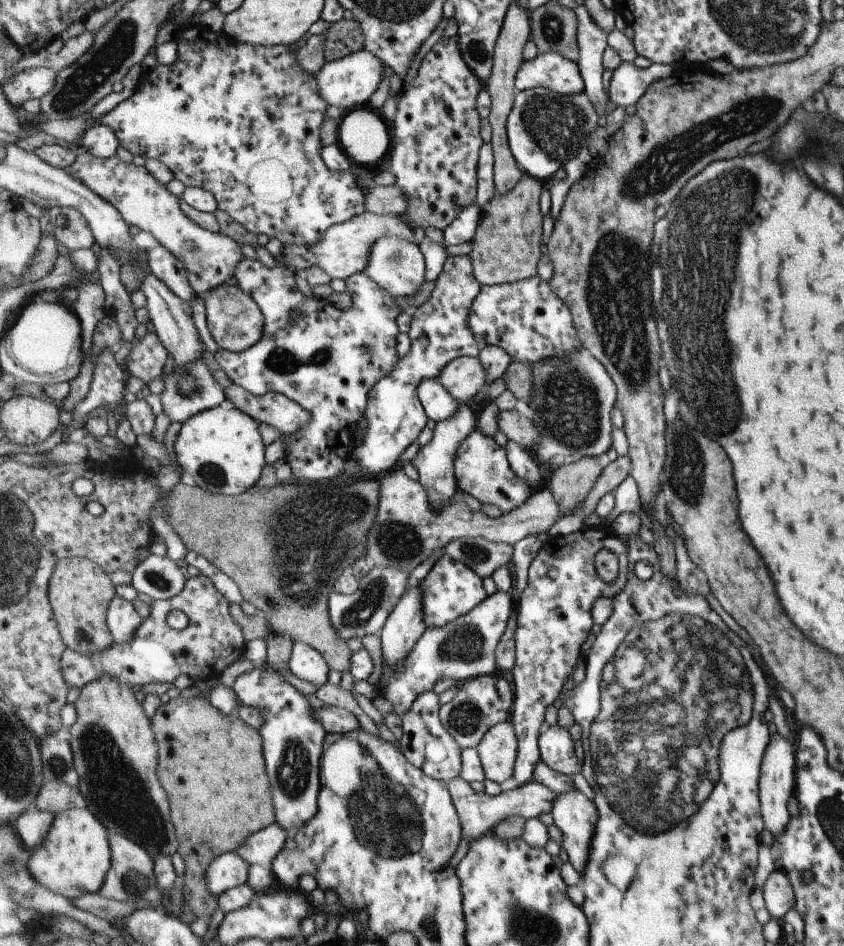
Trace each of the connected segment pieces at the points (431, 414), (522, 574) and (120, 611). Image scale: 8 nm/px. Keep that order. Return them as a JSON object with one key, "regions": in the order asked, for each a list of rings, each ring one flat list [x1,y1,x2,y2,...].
{"regions":[[[425,379,418,386,418,395,426,408,428,418,439,421,451,418,459,408,457,402,438,379]],[[531,535,519,540,517,544,513,544,515,552,513,552,511,567,515,575,515,591,519,596,527,584,529,566,531,566,531,562,537,556,542,544,543,542,538,540,536,536]],[[119,596,111,600,109,610,107,610,108,625,114,641,116,643,131,642,133,636,137,634,139,626,143,624,143,618,139,610,135,608,131,600,127,601]]]}

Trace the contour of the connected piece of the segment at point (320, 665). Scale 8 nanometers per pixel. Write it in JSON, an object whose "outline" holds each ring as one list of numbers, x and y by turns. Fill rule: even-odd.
{"outline":[[296,641,288,669,299,679,321,687,327,684,331,668,319,650,306,642]]}

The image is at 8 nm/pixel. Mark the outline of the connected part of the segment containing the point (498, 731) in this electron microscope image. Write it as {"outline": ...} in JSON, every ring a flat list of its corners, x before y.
{"outline":[[511,719,496,724,479,743,477,751,485,778,503,784,514,776,520,740]]}

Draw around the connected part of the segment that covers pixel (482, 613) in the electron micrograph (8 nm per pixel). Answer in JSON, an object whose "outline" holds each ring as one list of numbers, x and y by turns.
{"outline":[[497,590,469,615,462,616,455,623,445,627,429,626,420,636,411,656,397,671,383,666,380,679,383,690,377,689,378,693,392,703,395,713,403,716,420,694,433,690,443,677,454,678,456,685,459,685,480,676,498,676,496,652,505,636,512,615,512,604,511,593]]}

